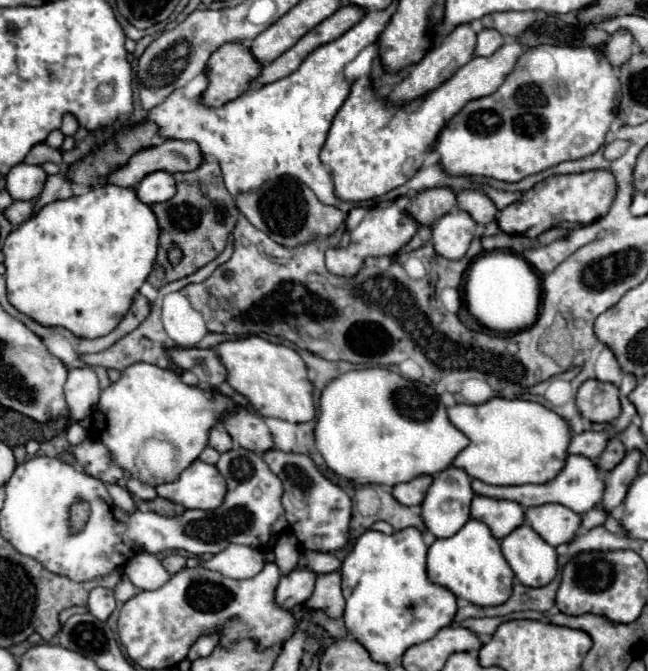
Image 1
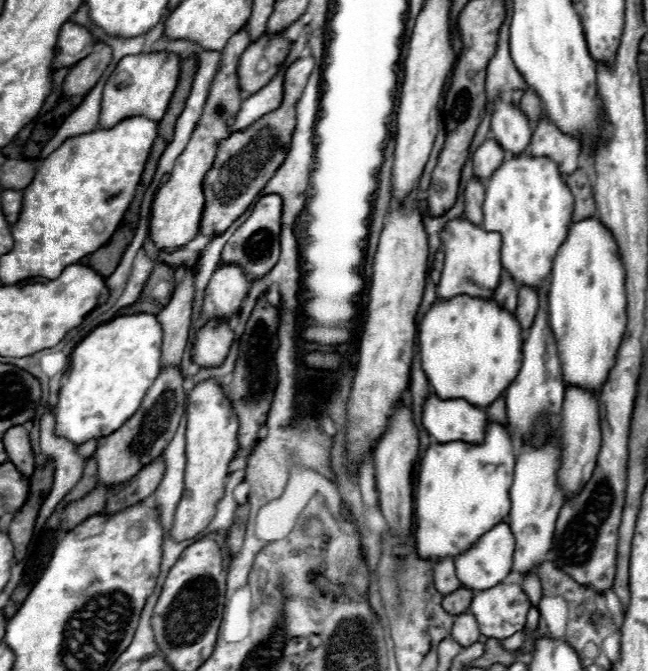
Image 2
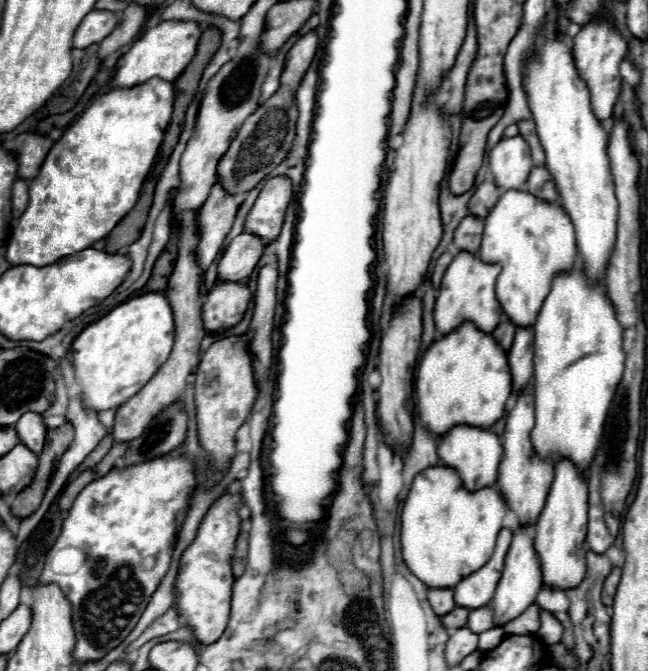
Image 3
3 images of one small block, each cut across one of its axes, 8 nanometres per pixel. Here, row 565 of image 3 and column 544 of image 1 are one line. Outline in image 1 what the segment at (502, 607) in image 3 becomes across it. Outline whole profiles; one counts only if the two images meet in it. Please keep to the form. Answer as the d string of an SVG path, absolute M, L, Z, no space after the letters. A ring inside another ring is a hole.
M544 504L526 510L526 524L532 526L550 546L570 544L582 524L582 518L560 504Z

